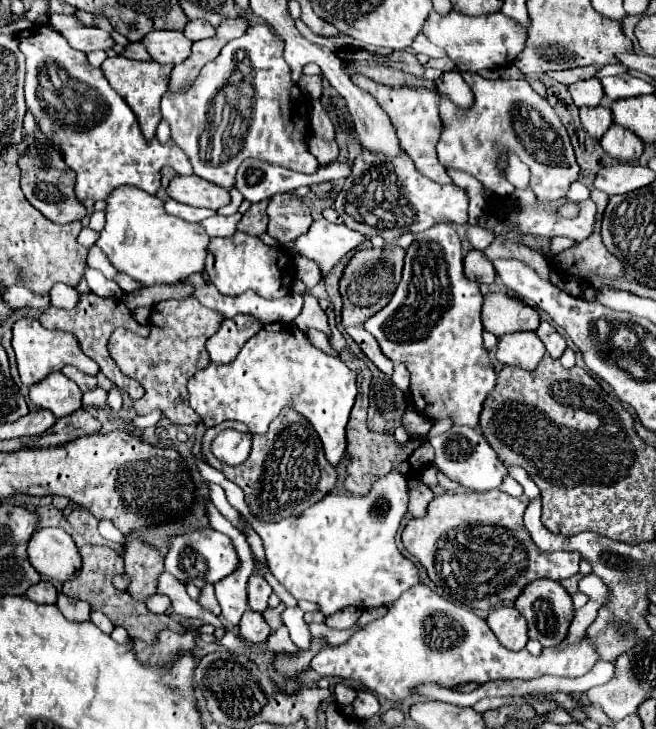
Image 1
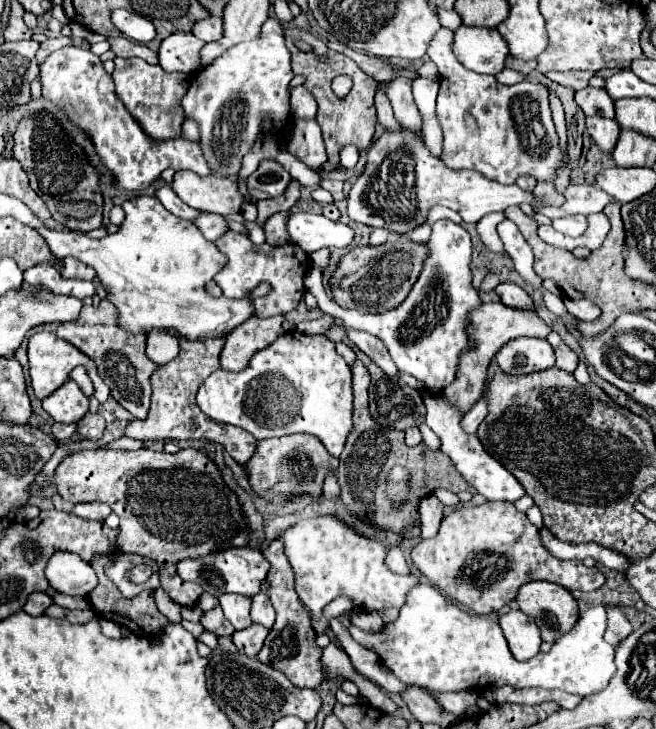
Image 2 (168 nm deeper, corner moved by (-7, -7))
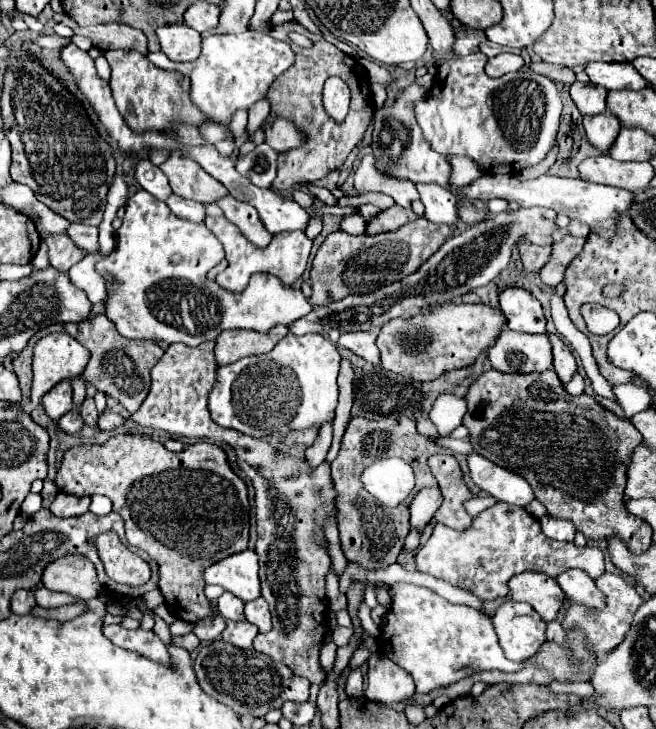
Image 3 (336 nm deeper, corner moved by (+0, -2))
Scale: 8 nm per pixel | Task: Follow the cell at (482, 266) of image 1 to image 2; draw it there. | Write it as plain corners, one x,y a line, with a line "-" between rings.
503,282
495,288
497,296
501,298
501,302
509,308
515,308
515,310
535,310
533,306
533,300
531,296
517,284
511,284
511,282

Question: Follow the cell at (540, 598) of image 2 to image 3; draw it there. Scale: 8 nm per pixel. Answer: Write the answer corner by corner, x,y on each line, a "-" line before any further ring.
520,573
508,581
510,597
514,601
524,601
546,621
554,621
564,603
564,591
556,579
544,573

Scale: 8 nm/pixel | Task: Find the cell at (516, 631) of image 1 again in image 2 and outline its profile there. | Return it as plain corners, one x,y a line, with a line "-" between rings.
509,610
507,614
503,614
499,618
499,624
509,642
509,650
517,660
525,662
539,654
539,646
543,640
541,640
541,632
539,632
535,620
531,620
531,616
523,614
521,610

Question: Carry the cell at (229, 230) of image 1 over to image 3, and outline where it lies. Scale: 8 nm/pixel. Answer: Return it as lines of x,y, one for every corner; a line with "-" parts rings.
170,195
166,205
174,211
176,217
182,217
182,219
188,219
188,221
196,221
196,223
204,223
204,219
206,219
206,211
204,211
202,203
188,201
188,199
182,199
178,195

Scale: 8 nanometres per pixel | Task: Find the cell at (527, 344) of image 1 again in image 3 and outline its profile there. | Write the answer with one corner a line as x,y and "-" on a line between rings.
504,329
488,349
488,359
502,373
532,373
552,367
552,351
546,335
530,335

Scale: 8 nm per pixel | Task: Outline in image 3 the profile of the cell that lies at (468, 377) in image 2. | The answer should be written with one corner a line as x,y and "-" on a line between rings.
444,303
424,315
392,319
378,335
382,367
402,375
404,379
432,381
444,371
470,367
482,351
494,345
504,325
508,325
504,313
486,303

